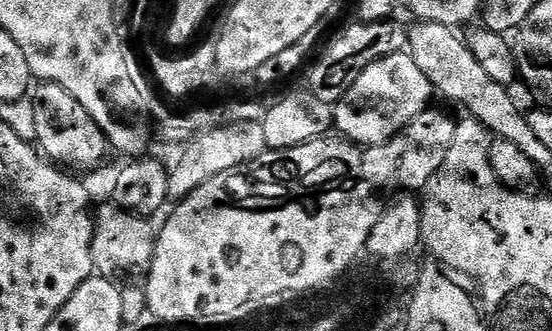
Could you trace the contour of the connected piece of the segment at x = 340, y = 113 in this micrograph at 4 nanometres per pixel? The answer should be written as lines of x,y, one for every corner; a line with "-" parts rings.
408,52
387,55
359,75
355,83
343,94
333,110
335,129
340,136
350,140
354,145
382,145
390,141
395,134
415,115
430,108
434,100
433,85
415,67
412,56

